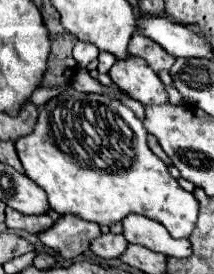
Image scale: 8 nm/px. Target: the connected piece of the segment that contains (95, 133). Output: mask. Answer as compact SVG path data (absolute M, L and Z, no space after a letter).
M68 88L40 110L34 132L20 138L16 150L26 176L48 194L50 208L58 214L72 214L100 226L122 222L128 214L142 214L164 224L172 238L188 238L196 226L198 202L178 186L168 166L148 148L146 134L144 124L120 100Z

